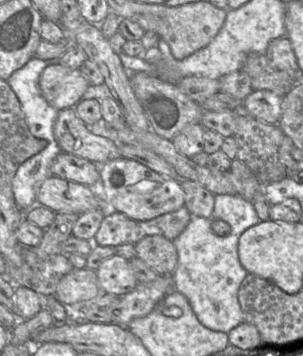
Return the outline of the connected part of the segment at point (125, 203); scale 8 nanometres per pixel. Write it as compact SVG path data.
M118 158L100 166L100 190L104 205L110 211L126 215L137 221L149 221L174 212L185 204L184 191L178 178L163 176L141 163Z

